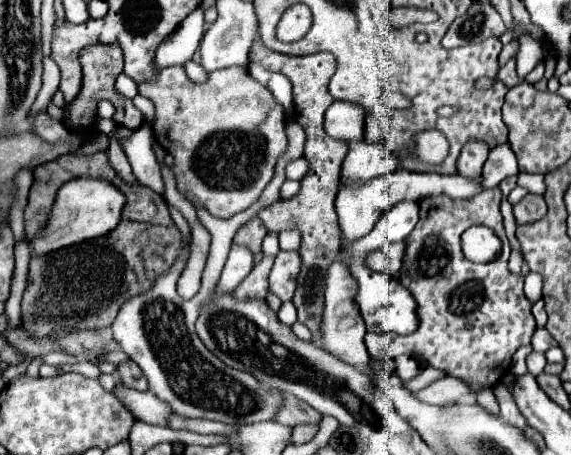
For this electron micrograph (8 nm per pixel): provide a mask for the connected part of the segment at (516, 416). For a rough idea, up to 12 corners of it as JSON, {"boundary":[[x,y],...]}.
{"boundary":[[498,383],[500,417],[516,429],[526,429],[526,419],[518,411],[514,397]]}

